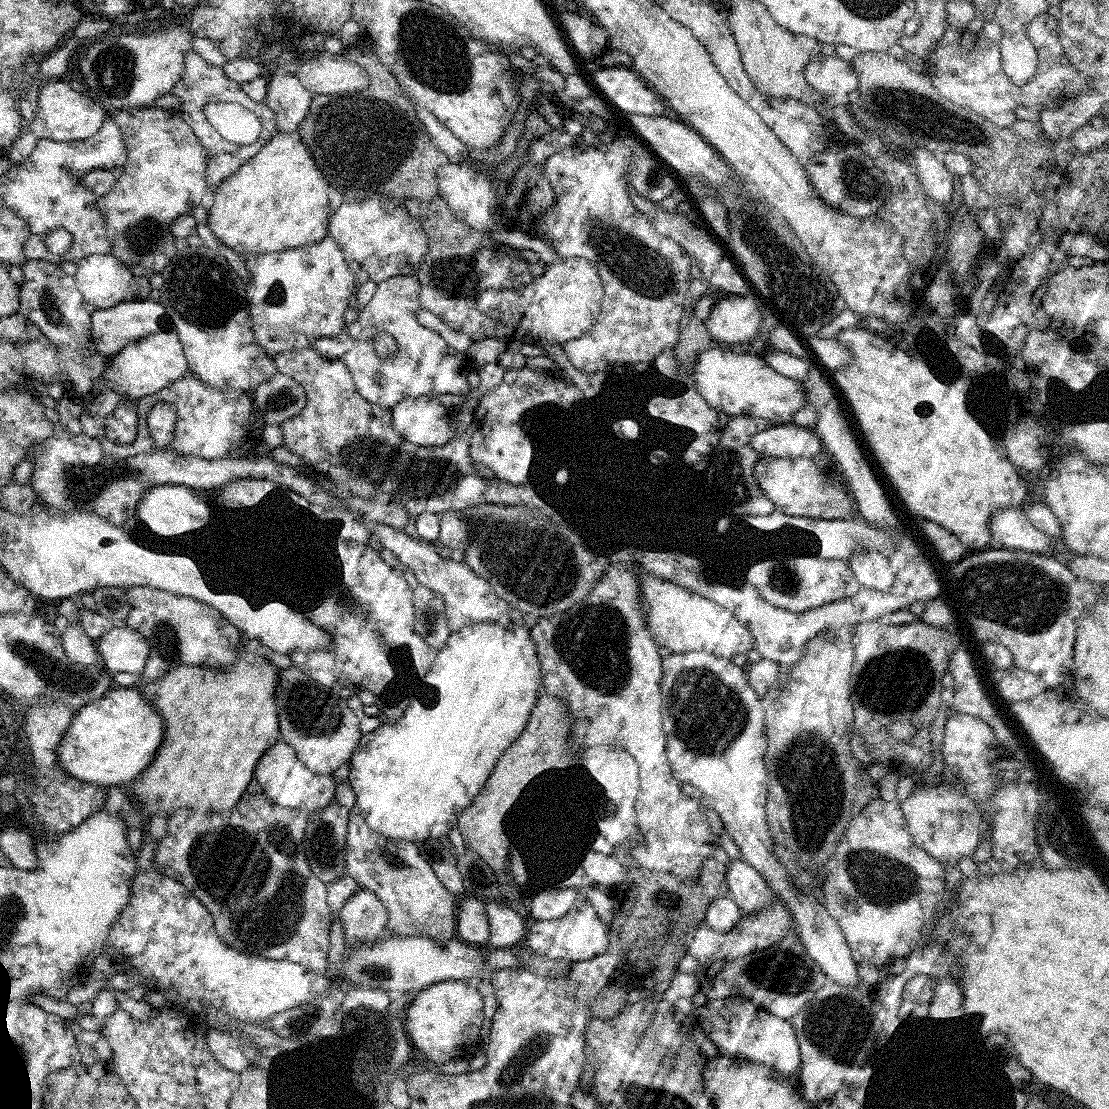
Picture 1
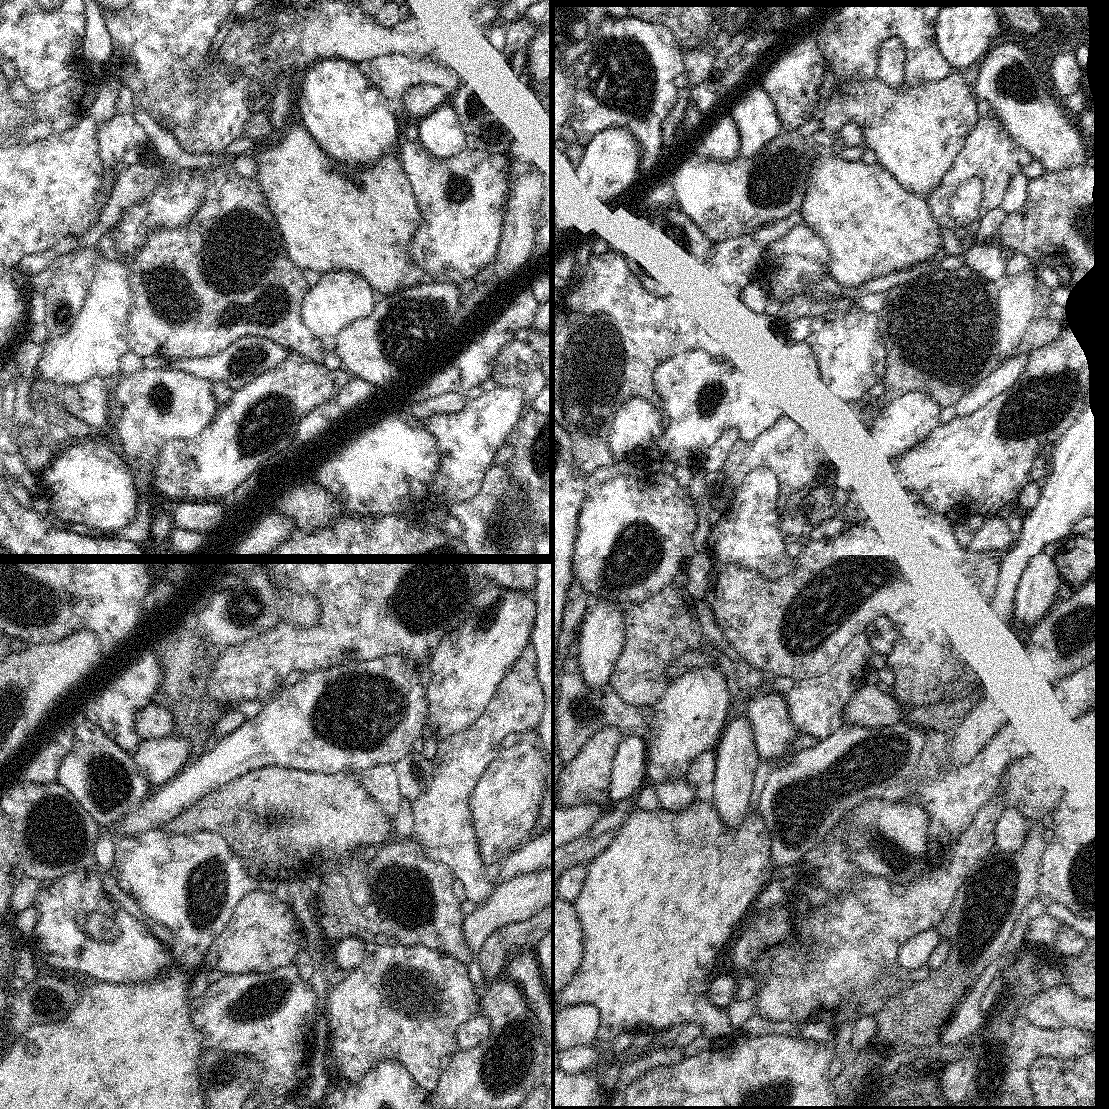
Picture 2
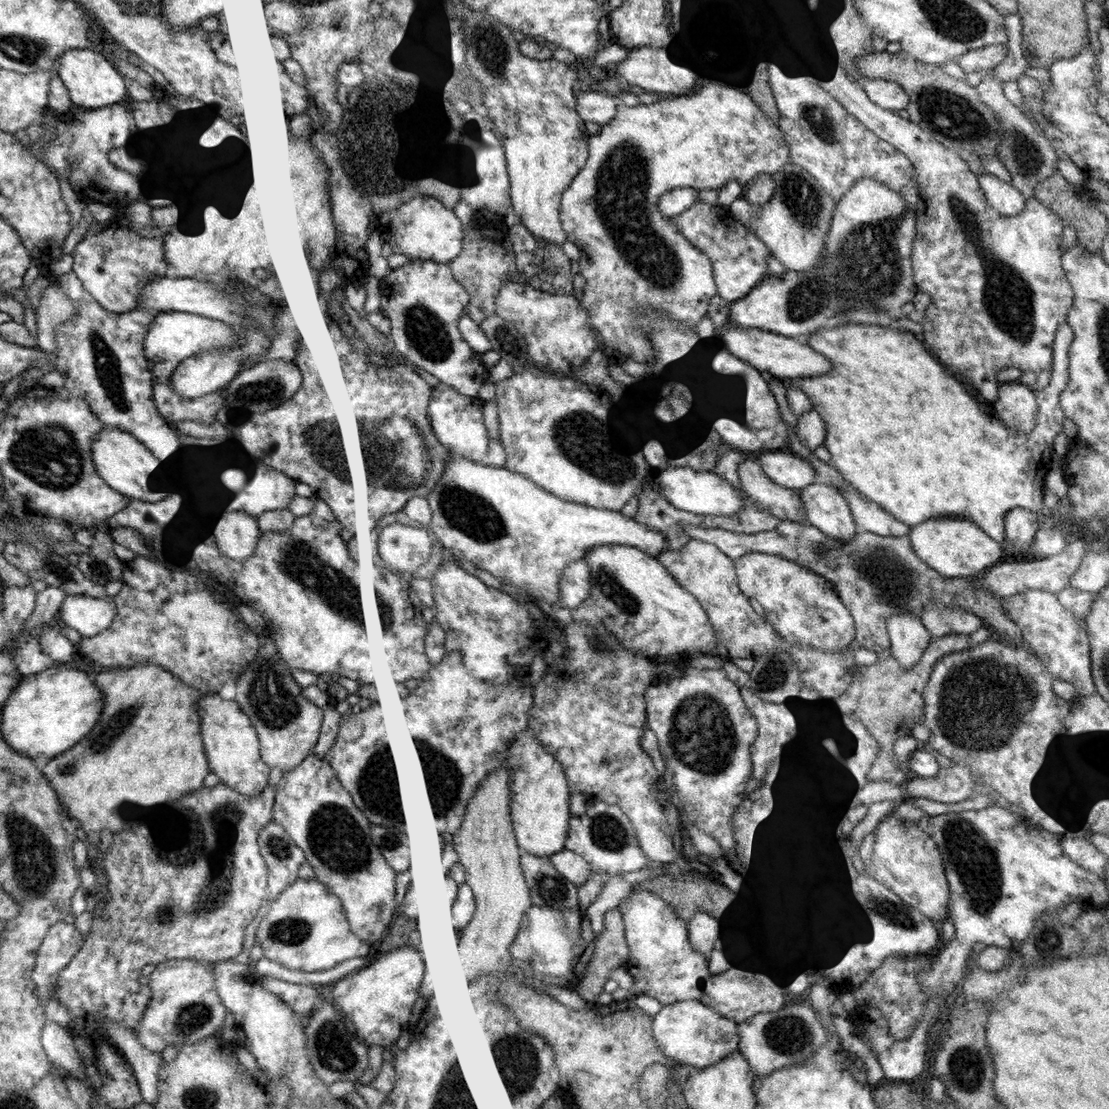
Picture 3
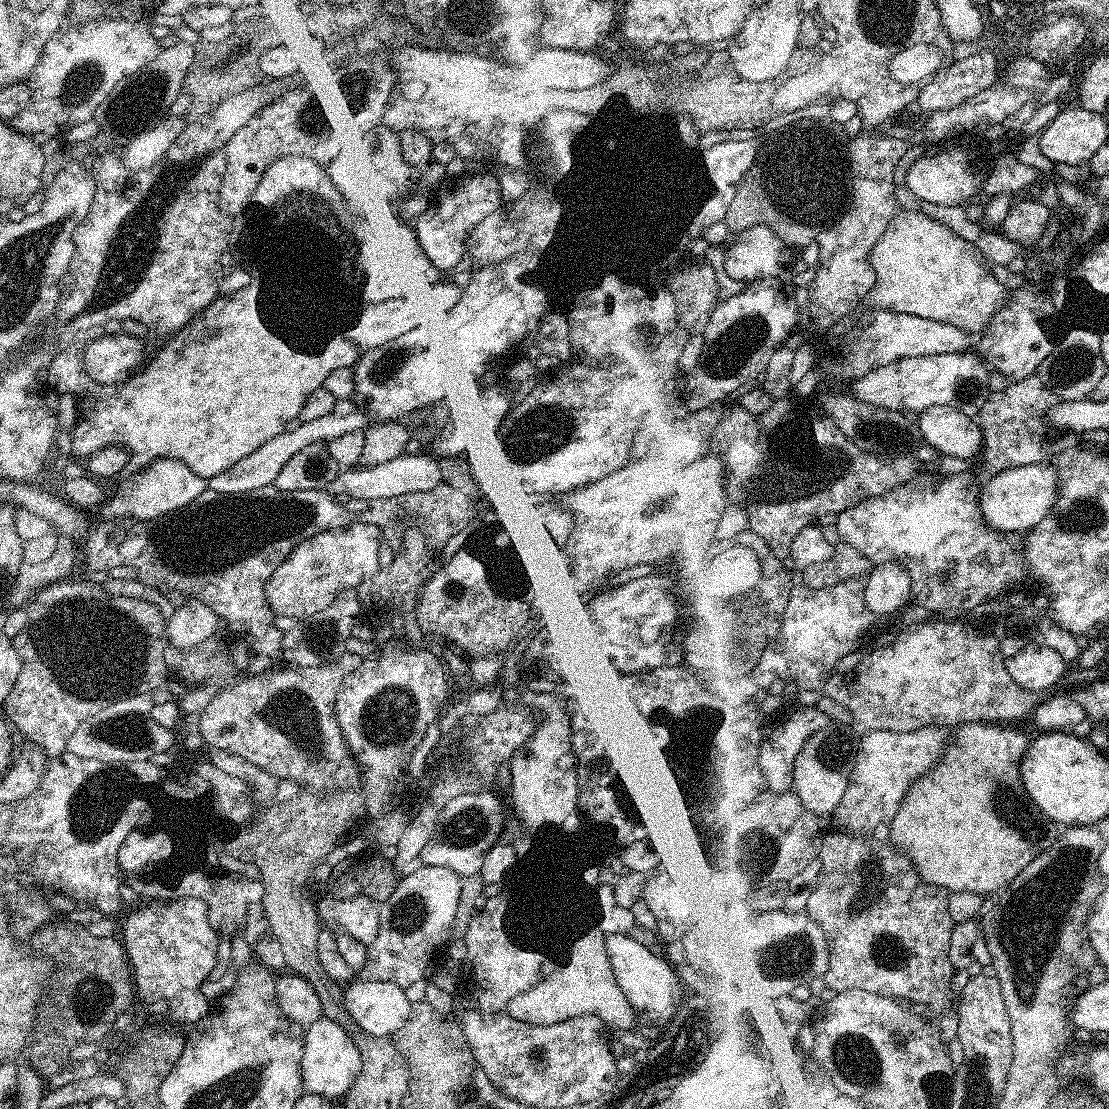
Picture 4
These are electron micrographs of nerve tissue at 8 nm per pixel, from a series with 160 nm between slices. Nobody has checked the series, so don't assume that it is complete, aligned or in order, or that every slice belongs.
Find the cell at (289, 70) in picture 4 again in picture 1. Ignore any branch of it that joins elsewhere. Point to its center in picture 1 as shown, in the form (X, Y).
(830, 75)

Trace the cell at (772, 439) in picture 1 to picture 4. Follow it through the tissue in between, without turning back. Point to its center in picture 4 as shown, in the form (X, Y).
(347, 449)

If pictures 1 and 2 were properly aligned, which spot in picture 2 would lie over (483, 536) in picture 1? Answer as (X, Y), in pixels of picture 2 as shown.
(540, 465)

